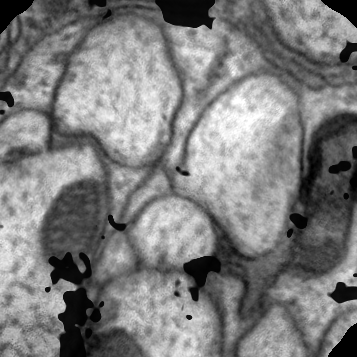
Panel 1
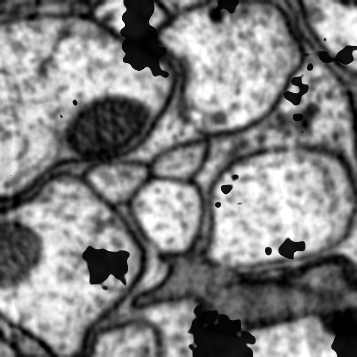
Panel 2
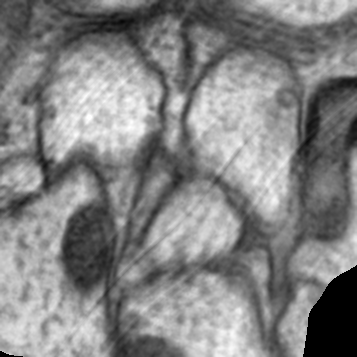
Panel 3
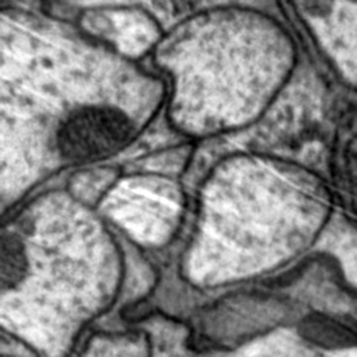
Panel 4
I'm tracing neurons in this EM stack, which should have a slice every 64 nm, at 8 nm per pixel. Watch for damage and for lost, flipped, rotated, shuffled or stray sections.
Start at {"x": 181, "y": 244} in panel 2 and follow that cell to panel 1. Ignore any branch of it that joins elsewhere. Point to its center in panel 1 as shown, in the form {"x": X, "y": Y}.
{"x": 179, "y": 232}

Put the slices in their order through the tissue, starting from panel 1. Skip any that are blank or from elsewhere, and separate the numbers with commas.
1, 3, 4, 2

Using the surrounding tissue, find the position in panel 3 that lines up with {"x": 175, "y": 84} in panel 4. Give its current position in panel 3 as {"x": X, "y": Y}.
{"x": 86, "y": 144}

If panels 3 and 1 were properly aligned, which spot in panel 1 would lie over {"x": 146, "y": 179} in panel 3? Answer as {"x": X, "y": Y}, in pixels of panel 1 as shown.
{"x": 150, "y": 175}

